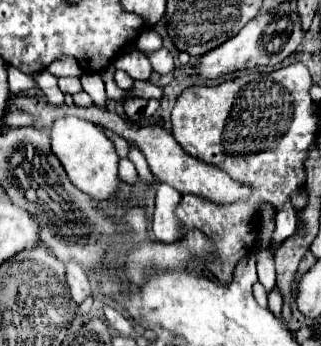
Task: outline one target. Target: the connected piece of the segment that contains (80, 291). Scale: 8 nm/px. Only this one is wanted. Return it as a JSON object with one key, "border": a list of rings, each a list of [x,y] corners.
{"border":[[[67,263],[67,285],[77,303],[83,303],[93,293],[93,281],[79,263]]]}

